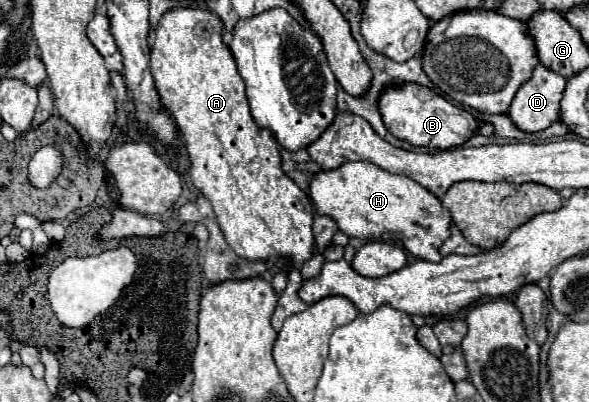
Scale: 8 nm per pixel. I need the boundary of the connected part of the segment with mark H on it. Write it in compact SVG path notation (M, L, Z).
M351 161L333 171L321 171L309 185L309 195L319 215L329 215L349 237L371 241L397 241L411 255L439 263L439 247L451 237L451 213L423 185L379 169L373 163Z

